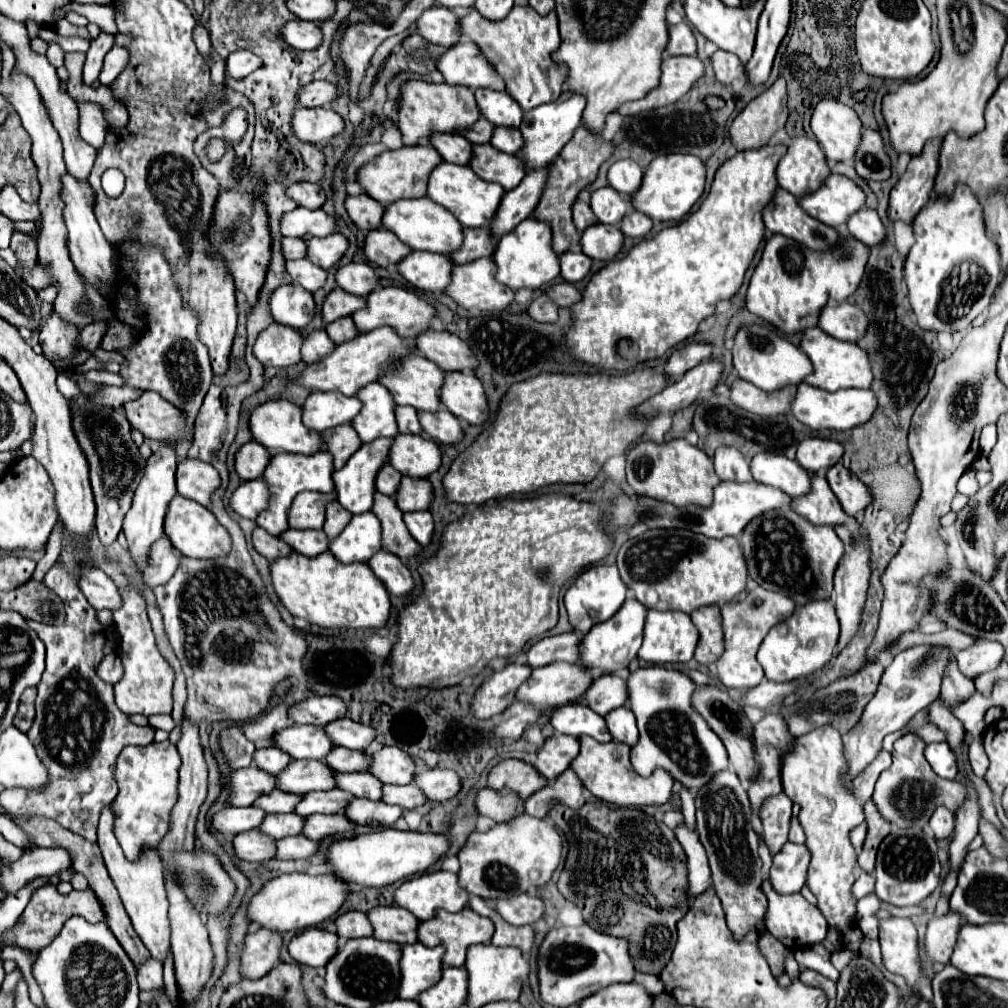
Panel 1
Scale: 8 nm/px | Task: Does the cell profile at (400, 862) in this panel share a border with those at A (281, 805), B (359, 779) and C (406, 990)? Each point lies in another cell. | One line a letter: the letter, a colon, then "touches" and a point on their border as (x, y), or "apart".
A: apart
B: apart
C: apart

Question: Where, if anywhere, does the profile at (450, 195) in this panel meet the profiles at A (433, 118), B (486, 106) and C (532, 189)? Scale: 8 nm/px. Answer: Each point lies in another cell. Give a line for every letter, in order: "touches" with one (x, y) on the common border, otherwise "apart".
A: apart
B: apart
C: touches (497, 210)

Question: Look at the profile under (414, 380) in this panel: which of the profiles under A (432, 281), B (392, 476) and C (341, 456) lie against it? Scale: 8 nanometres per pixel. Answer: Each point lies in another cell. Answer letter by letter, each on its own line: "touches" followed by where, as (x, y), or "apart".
A: apart
B: apart
C: apart

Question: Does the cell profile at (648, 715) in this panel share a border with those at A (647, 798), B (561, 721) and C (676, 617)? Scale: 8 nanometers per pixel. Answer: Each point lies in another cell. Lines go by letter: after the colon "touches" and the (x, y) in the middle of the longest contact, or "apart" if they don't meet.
A: touches (652, 773)
B: apart
C: touches (656, 665)

